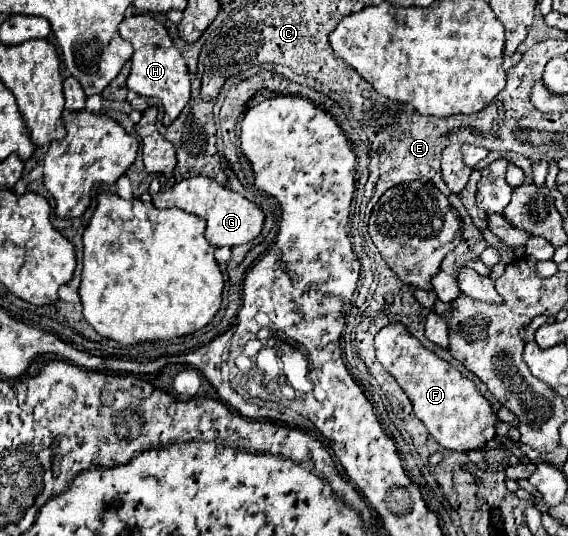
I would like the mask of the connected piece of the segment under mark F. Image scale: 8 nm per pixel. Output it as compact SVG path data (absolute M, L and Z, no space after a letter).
M392 322L384 326L376 334L374 344L380 364L396 378L396 382L412 400L414 414L444 448L458 452L478 450L494 438L494 424L498 418L478 386L460 374L460 370L456 370L450 362L424 348L420 340L416 340L416 336L404 328L404 324Z

